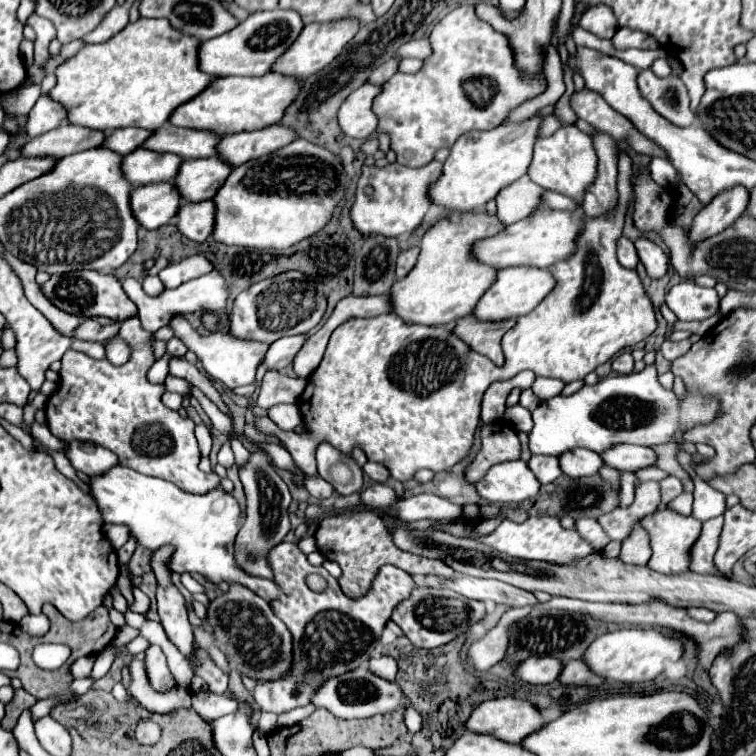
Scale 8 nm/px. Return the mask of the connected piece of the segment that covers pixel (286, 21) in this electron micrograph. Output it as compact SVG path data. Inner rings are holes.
M292 10L254 12L234 30L198 46L198 66L210 76L264 76L272 62L298 38L304 24Z

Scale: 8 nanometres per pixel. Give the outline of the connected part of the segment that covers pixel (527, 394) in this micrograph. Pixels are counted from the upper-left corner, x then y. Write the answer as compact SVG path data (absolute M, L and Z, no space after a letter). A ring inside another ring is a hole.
M528 388L528 390L524 390L522 394L520 394L520 404L524 406L524 408L528 408L530 412L534 412L536 408L538 408L538 404L540 404L540 400L534 396L534 392L532 392L532 388Z

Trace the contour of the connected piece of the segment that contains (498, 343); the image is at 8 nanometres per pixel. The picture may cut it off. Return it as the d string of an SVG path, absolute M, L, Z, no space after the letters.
M466 316L458 320L454 334L462 338L474 352L490 358L496 366L504 364L502 354L502 336L514 328L516 320L502 320L502 322L478 322L474 316Z

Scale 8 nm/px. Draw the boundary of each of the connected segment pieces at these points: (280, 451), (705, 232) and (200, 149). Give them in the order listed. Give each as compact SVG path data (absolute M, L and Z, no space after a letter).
M266 442L266 444L256 444L256 448L262 448L262 452L266 452L270 456L270 462L276 466L276 468L282 468L282 470L288 470L290 474L298 474L298 476L306 476L300 468L296 468L294 460L290 458L290 454L276 442Z
M730 188L730 192L716 196L696 214L694 224L690 226L690 240L704 240L734 224L736 218L746 212L748 200L750 192L746 192L746 188Z
M166 122L150 136L150 140L146 140L146 144L142 148L154 150L158 154L170 152L184 160L192 160L192 158L214 156L216 154L214 146L218 144L218 140L220 140L220 136L216 136L214 132L178 128L178 126L172 126L170 122Z

